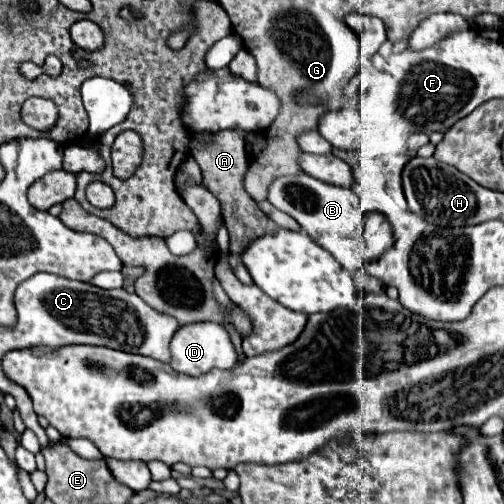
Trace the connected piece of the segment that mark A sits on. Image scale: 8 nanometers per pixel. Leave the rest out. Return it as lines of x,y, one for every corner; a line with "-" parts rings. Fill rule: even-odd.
233,129
233,131
219,131
213,135
213,143
209,147
201,147
197,139
191,139
191,155
199,163
203,171
203,185
219,199
221,203
221,215
227,223
229,231
229,253
241,255
247,245
251,245
255,239
275,233
277,225
261,213
259,205
245,193
243,179
245,179
245,169
249,167
249,157
245,149
245,131

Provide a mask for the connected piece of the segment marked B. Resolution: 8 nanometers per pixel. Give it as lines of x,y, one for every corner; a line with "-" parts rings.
303,173
293,177
279,177
277,181
273,181
273,185
269,187
269,203
299,221
309,237
317,245
327,249
341,263
341,267
351,273
361,269
365,261
377,261
377,257
381,257
393,245
393,229
389,227
389,221
383,213
367,213
363,225
361,203
355,197
353,189
335,187

